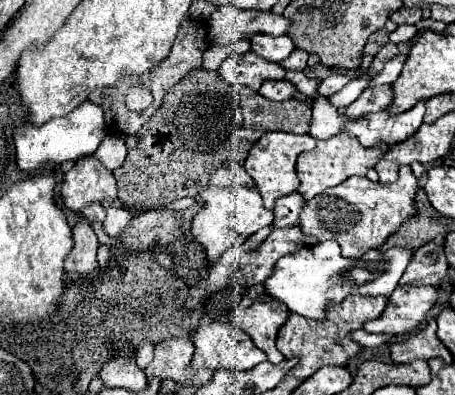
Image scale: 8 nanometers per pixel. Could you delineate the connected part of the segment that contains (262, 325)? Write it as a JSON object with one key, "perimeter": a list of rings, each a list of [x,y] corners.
{"perimeter":[[[255,302],[243,310],[237,310],[231,318],[231,324],[247,332],[251,340],[267,354],[269,362],[279,364],[285,360],[285,356],[277,350],[275,338],[277,330],[287,320],[287,314],[289,310],[283,302]]]}

